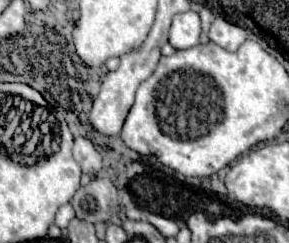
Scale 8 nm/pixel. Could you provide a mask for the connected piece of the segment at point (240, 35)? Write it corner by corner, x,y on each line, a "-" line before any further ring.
215,18
215,22
211,24
211,30
209,30
209,38
211,38
211,42
219,44
221,48
235,52
247,40
247,32
241,26
235,26
223,18

